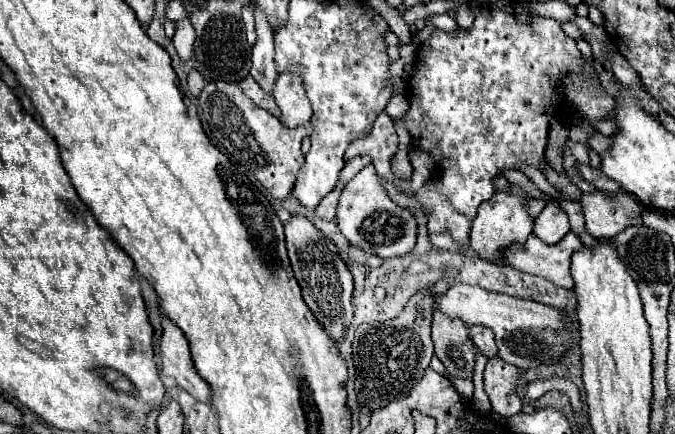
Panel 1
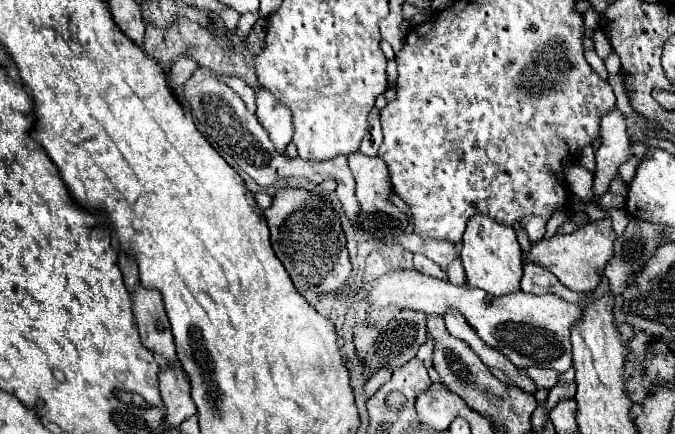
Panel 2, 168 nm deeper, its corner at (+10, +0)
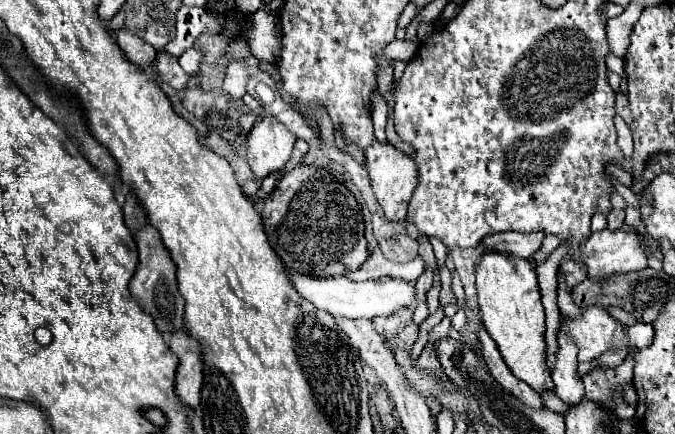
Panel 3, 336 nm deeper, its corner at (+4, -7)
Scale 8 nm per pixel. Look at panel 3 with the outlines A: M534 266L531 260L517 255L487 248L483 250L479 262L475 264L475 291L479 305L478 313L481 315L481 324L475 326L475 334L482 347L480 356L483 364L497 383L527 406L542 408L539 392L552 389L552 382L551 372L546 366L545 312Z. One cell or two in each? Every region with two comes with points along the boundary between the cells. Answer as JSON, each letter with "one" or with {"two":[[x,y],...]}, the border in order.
{"A":{"two":[[482,323],[485,331],[495,342],[497,350],[509,369],[538,392]]}}

